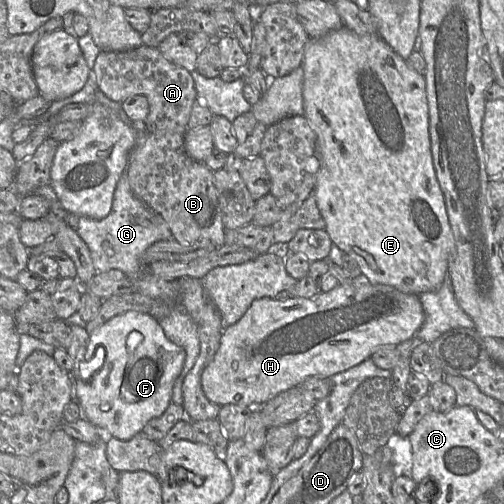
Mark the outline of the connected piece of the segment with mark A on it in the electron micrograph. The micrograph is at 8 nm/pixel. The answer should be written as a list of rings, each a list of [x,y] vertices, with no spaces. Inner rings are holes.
[[[141,45],[129,51],[100,51],[92,71],[96,77],[98,89],[110,100],[122,103],[134,95],[144,95],[147,98],[149,113],[144,121],[147,133],[169,130],[185,134],[188,130],[191,110],[197,100],[194,80],[188,70],[168,61],[158,50],[158,47]]]

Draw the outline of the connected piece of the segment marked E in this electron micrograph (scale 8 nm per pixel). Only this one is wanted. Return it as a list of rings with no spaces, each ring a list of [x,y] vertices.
[[[343,26],[326,35],[309,39],[302,62],[304,117],[316,135],[315,156],[320,168],[316,174],[314,194],[317,207],[325,221],[325,230],[331,241],[359,265],[362,274],[373,285],[389,285],[397,290],[419,295],[437,291],[448,274],[449,259],[453,253],[454,236],[448,220],[444,195],[436,178],[429,133],[429,107],[425,75],[411,69],[407,61],[397,54],[379,35],[358,35]]]

